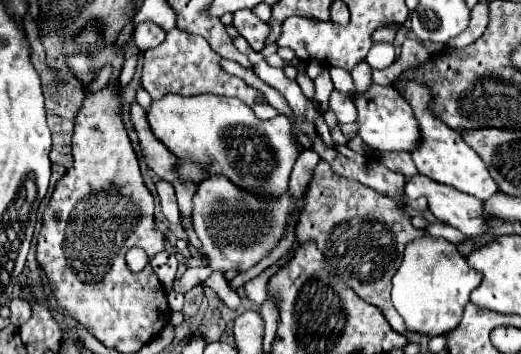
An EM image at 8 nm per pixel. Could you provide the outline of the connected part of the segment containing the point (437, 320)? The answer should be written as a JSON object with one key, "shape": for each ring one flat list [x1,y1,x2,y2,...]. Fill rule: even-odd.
{"shape":[[425,234,425,236,417,238,417,240,407,242,405,252,403,252,403,260,401,260,401,266,395,272,395,276,393,276,391,302,393,302,395,310,399,312,399,316,405,320,405,326,409,330,427,334,431,338,431,336,445,334,451,328,455,328,455,324,459,324,461,314,463,314,463,308,469,302,471,292,481,284,481,280,483,280,483,274,479,274,477,270,473,270,467,264,467,258,457,250,455,244,451,244,445,238,433,238,433,236]]}

